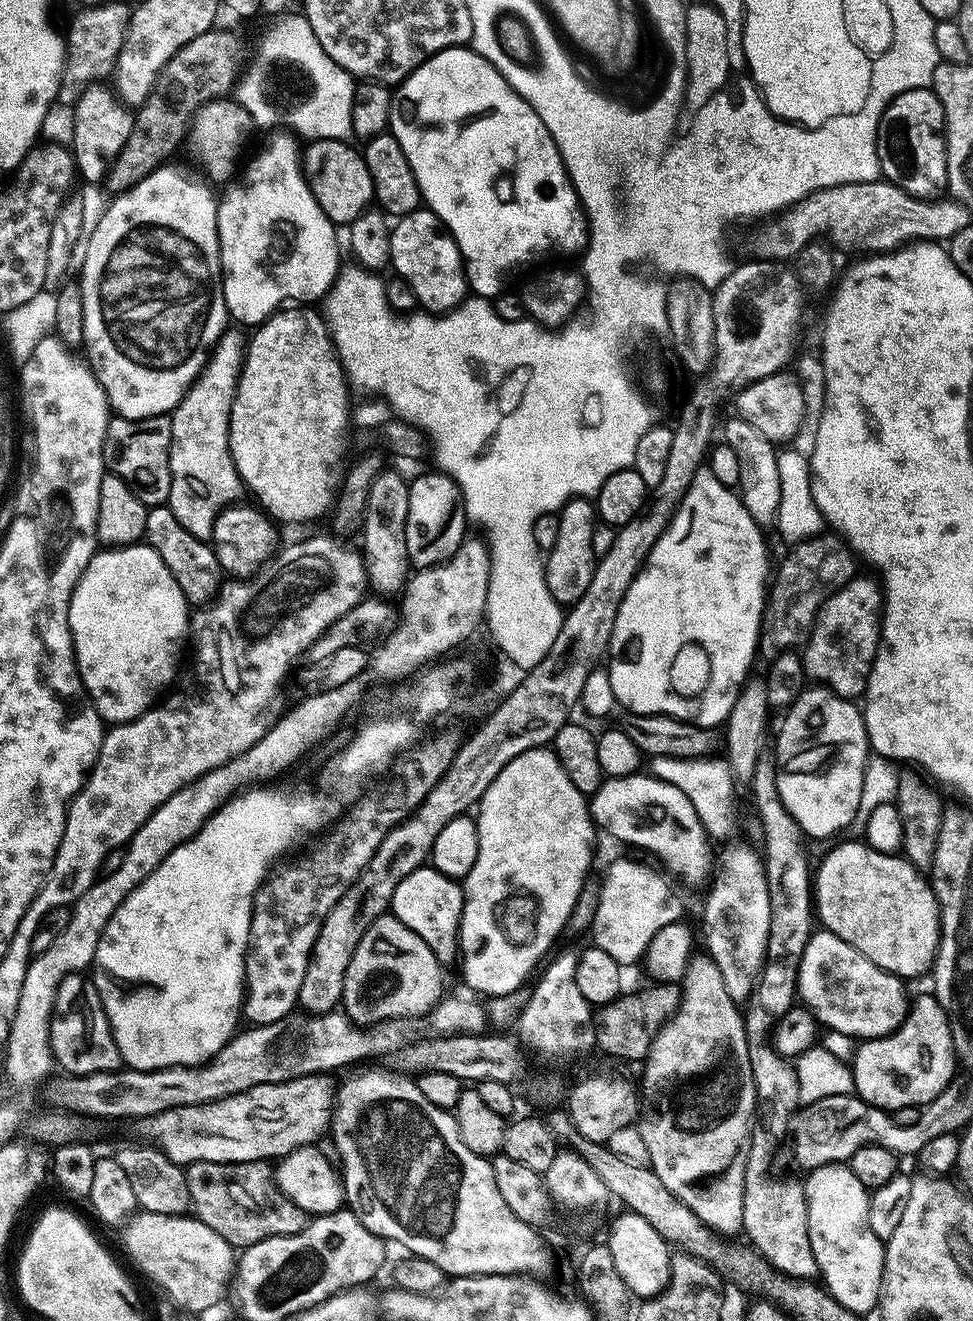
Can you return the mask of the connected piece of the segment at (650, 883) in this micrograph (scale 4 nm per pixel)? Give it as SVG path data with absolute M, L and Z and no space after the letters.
M632 860L614 861L600 884L598 910L590 929L593 945L605 950L621 966L637 963L654 934L683 917L682 902L668 883L661 871L650 866Z

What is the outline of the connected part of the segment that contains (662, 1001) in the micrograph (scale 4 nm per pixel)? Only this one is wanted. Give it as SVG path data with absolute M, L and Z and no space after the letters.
M679 983L651 985L653 988L644 988L641 992L621 994L608 1004L599 1005L594 1016L596 1026L596 1048L604 1051L608 1056L617 1056L620 1060L643 1061L647 1056L656 1031L676 1013L680 1004Z

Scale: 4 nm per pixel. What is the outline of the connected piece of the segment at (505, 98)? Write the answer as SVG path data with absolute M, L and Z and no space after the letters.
M468 46L447 48L434 54L416 68L412 75L412 88L404 88L404 104L412 104L412 160L420 160L420 177L416 179L420 199L443 222L448 233L454 238L460 257L464 260L464 277L468 279L469 289L475 295L485 298L499 296L505 287L504 272L534 259L535 256L544 256L547 252L580 254L588 247L588 217L584 215L584 207L580 205L572 179L564 170L564 163L558 154L558 146L554 142L552 132L542 126L542 118L534 114L532 107L508 85L504 75L493 64L486 62L486 58L482 58Z

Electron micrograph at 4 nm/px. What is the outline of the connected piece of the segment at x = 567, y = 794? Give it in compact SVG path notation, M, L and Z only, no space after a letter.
M548 746L531 748L526 750L526 754L518 754L518 758L510 758L510 762L506 762L506 766L502 766L502 770L498 770L498 778L494 778L494 782L490 782L486 794L479 802L474 819L478 826L478 858L474 858L474 867L462 881L464 905L460 919L460 950L458 954L462 959L462 964L464 960L465 982L474 991L481 992L484 998L491 998L521 991L525 987L524 983L527 982L528 975L532 971L535 973L541 967L540 959L544 955L547 957L553 951L553 949L551 950L552 943L559 938L560 931L563 933L567 929L570 914L578 902L578 894L584 888L584 881L590 876L588 867L592 864L592 847L596 844L598 828L592 819L590 804L585 793L580 792L578 786L574 786L574 782L570 782L566 770L562 770L562 762L556 757L555 751Z

